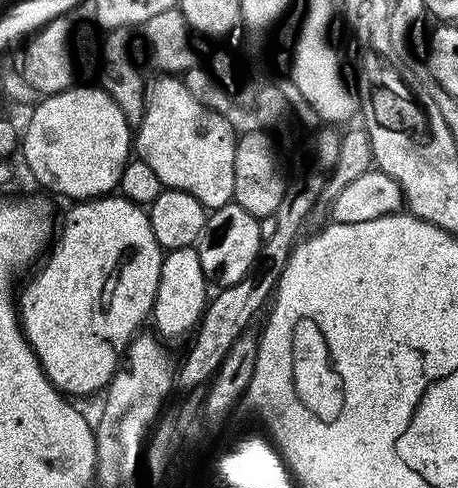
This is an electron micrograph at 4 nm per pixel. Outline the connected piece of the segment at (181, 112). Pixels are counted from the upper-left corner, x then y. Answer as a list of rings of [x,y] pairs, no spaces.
[[[166,74],[149,85],[146,98],[146,113],[136,126],[136,156],[137,159],[148,162],[156,178],[160,178],[163,188],[175,188],[192,194],[192,198],[213,210],[231,203],[234,198],[234,167],[236,166],[236,131],[226,121],[221,112],[206,108],[188,90],[185,79],[174,74]]]

